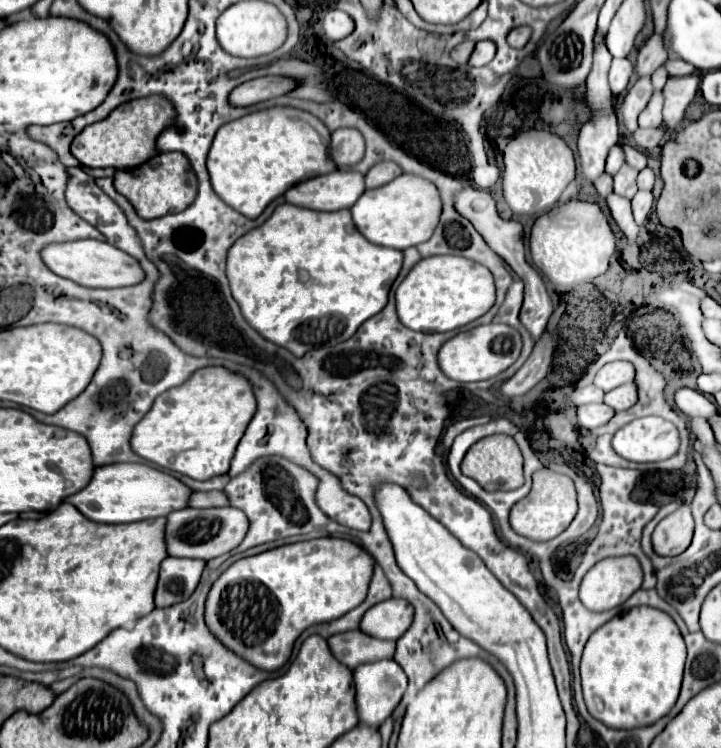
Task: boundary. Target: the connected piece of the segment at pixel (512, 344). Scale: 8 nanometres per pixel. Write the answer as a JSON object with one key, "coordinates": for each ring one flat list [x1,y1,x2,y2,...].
{"coordinates":[[480,325,470,331,462,331,450,341,446,341,440,351,438,351,438,365,442,373,460,383,470,383,470,381,482,381,482,379,492,379,504,369,508,369,520,355,522,349,522,339,520,333,508,325]]}

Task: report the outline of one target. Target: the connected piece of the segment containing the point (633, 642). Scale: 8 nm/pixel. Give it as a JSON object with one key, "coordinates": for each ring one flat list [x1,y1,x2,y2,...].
{"coordinates":[[634,607,602,625,588,639,580,675,590,715,612,729,648,727,674,707,686,662,686,644,672,617,654,607]]}

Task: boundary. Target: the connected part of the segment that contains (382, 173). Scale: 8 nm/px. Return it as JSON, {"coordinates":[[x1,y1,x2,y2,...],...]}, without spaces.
{"coordinates":[[382,161,382,163,376,163,376,167,372,167,368,173,366,173,366,189,376,189,376,187,382,187,386,183,390,183,392,179,396,179,400,175,400,167,392,161]]}

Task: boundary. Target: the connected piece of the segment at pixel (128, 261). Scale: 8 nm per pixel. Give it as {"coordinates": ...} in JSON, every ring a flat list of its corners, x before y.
{"coordinates":[[78,239,78,241,64,241,64,243,48,243,40,251,40,257,52,273,72,279,74,283,84,287,124,287,144,279,144,271,140,269,140,265,136,265,136,259,106,241]]}

